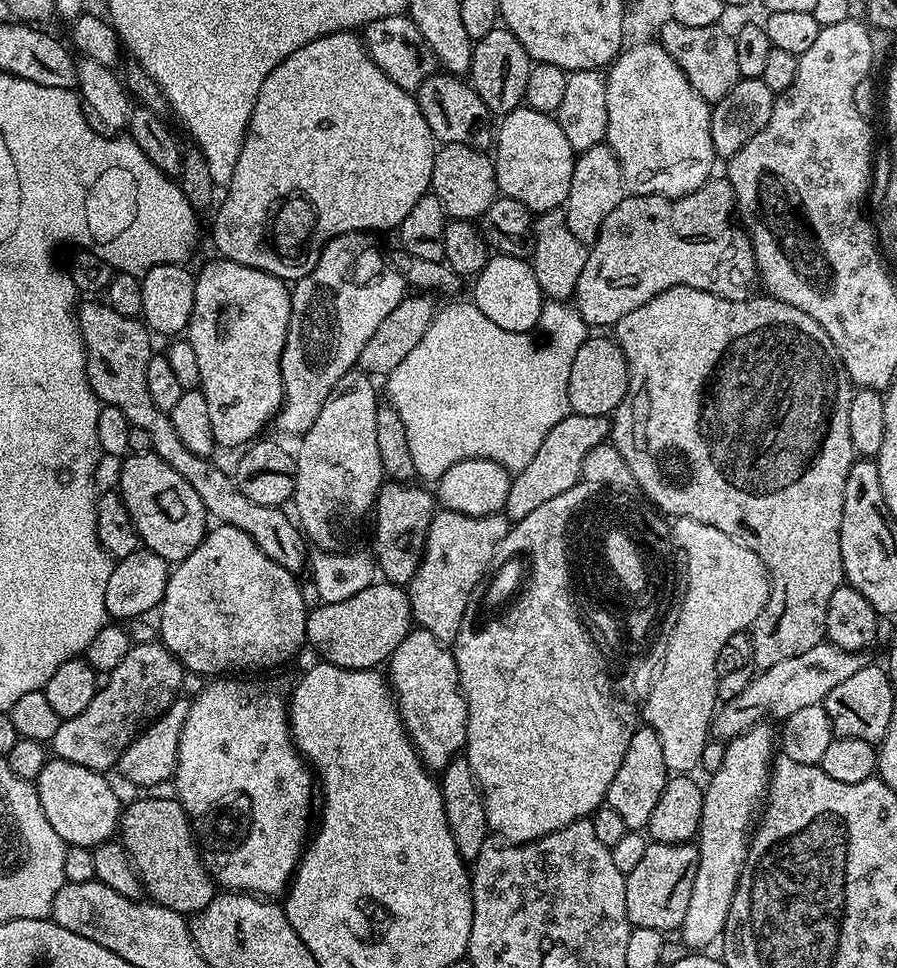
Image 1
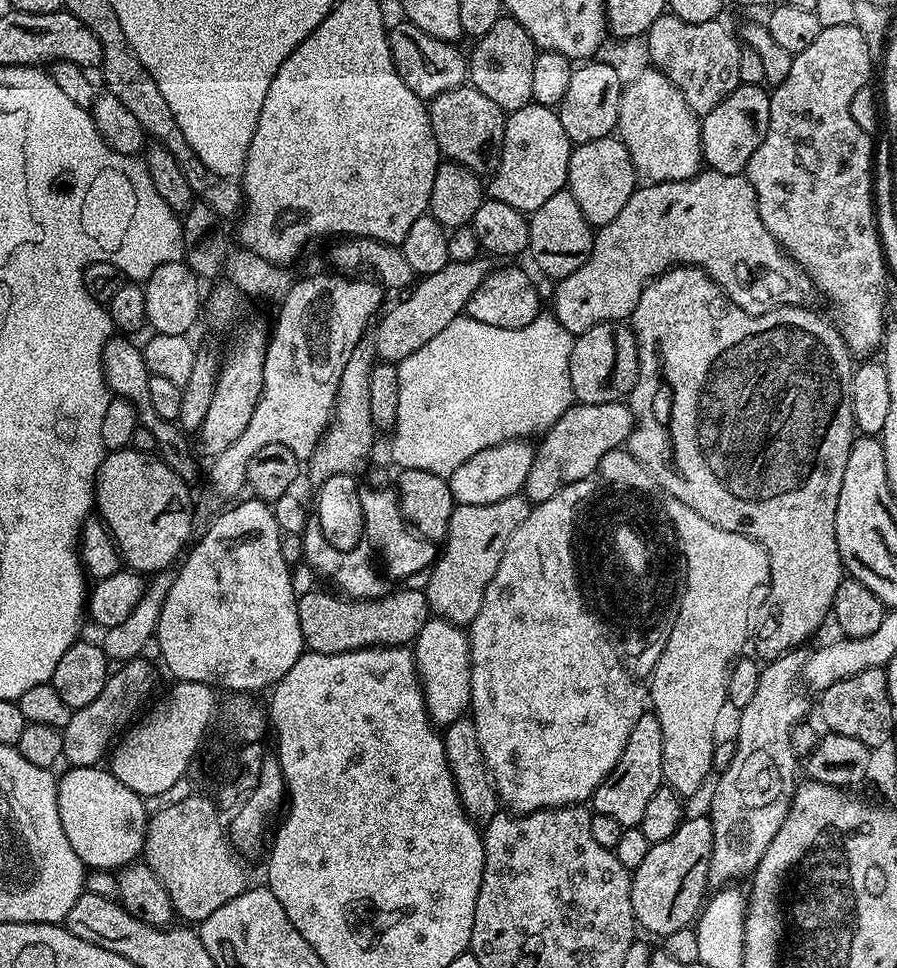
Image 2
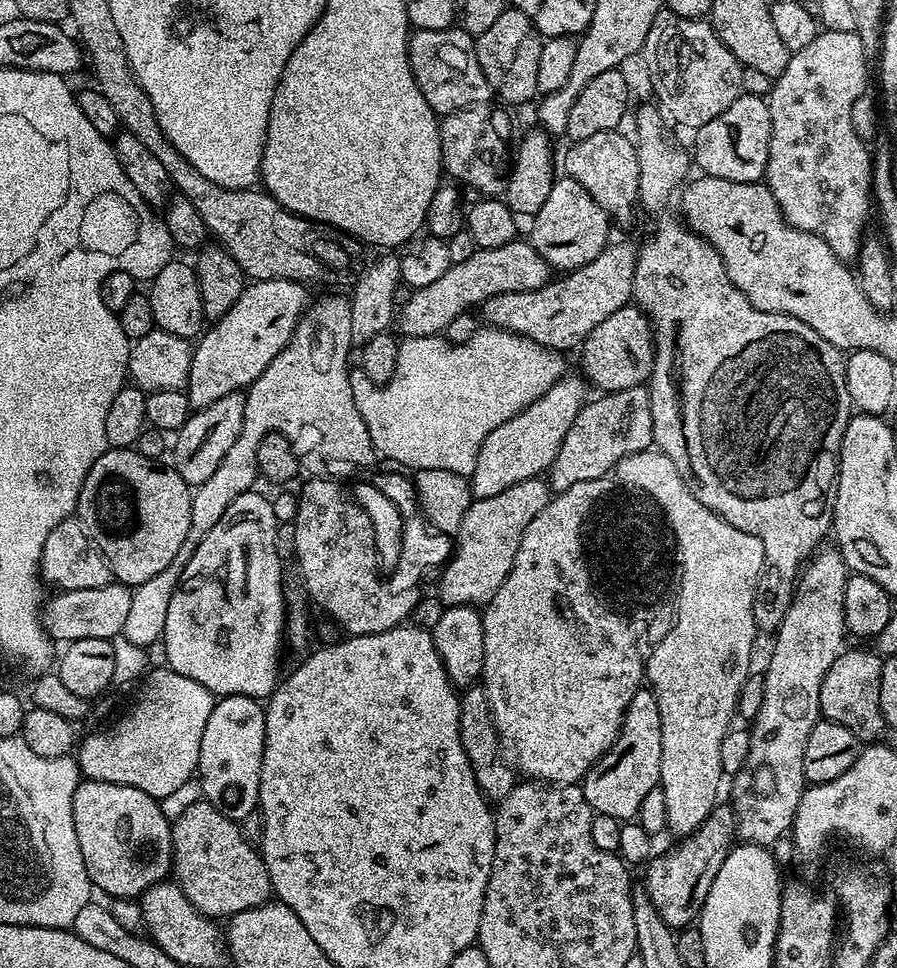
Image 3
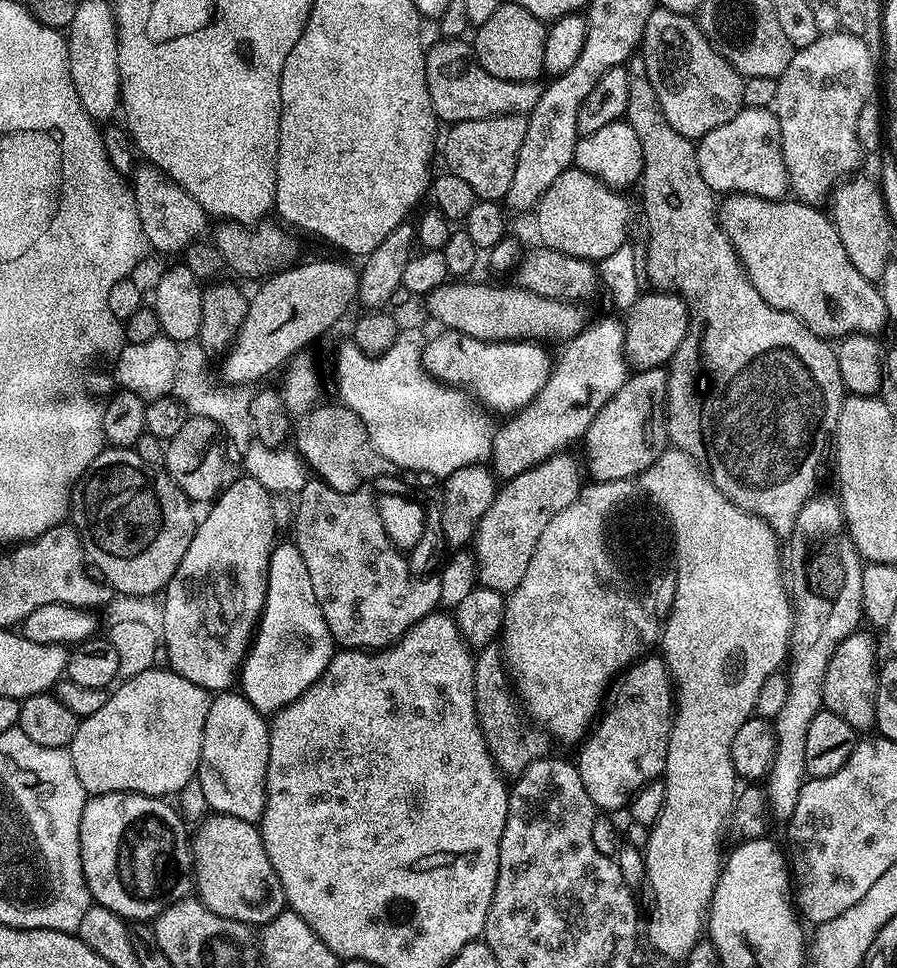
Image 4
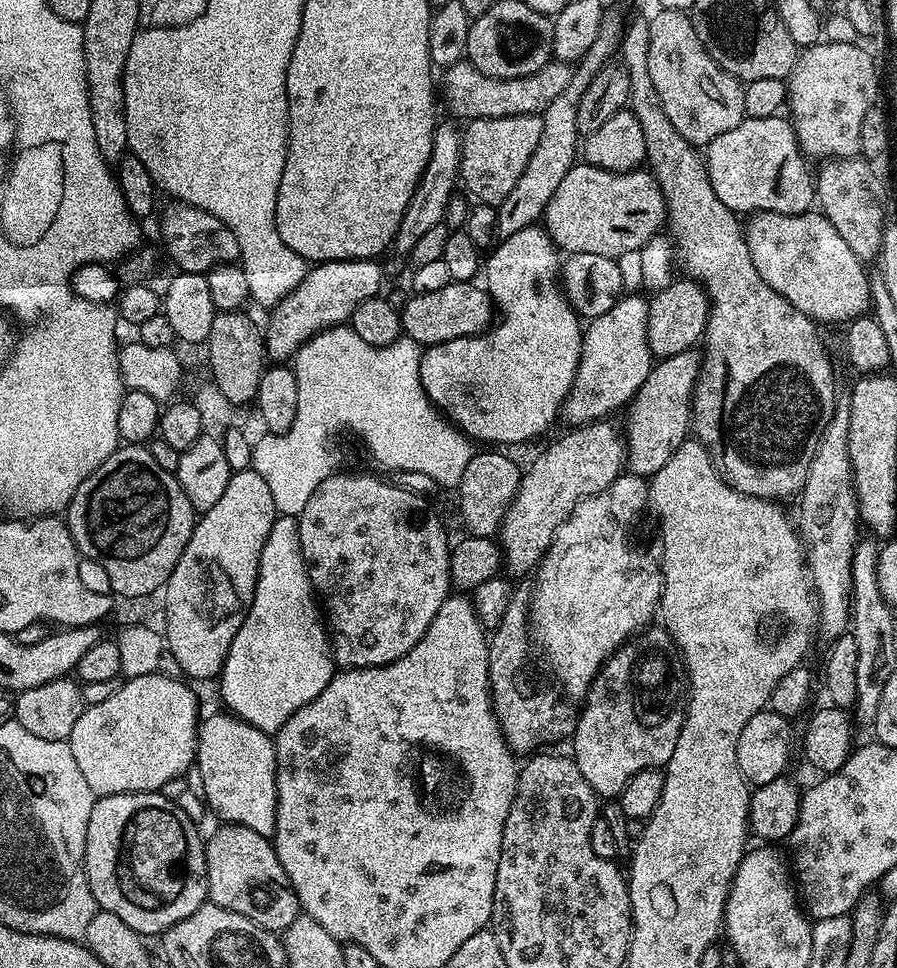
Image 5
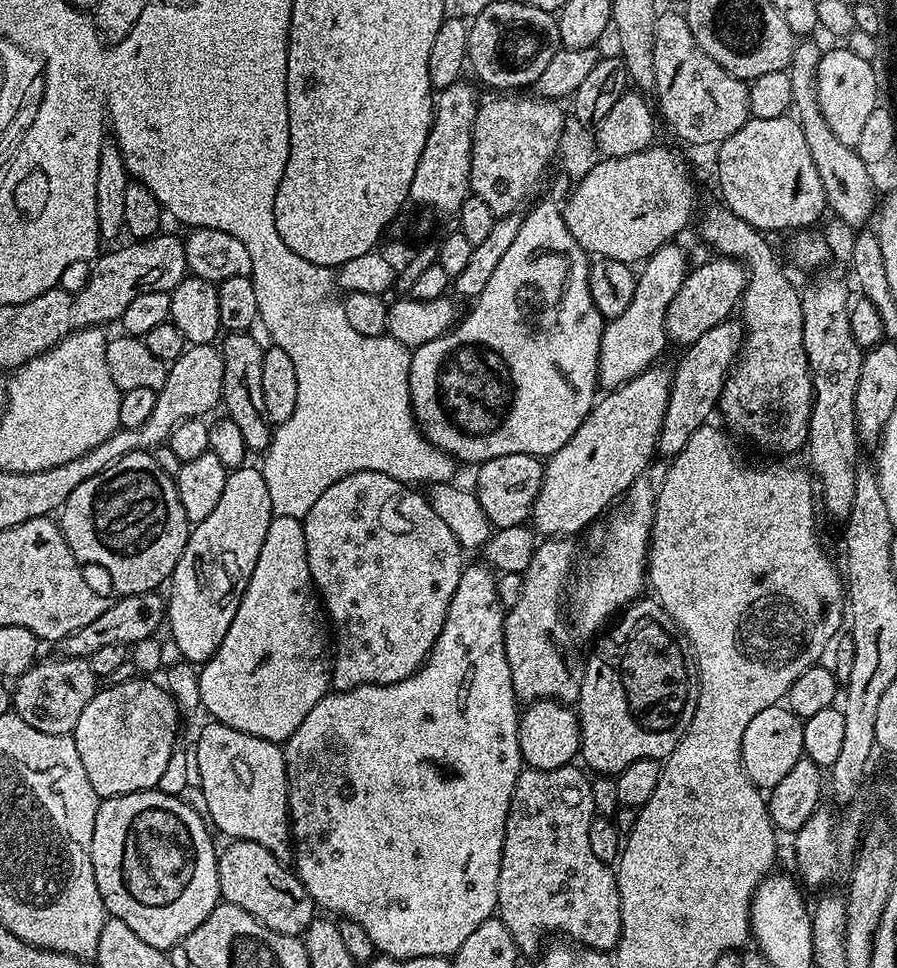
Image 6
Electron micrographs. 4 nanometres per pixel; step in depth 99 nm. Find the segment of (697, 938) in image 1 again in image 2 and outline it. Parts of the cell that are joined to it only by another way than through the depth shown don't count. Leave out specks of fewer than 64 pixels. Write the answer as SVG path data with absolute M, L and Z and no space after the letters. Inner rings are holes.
M793 650L767 661L760 669L754 698L739 709L734 758L730 766L719 773L717 780L720 781L712 792L710 819L714 838L709 885L728 886L739 876L747 877L755 872L762 854L766 854L766 846L774 842L774 834L778 834L778 826L782 826L790 810L792 795L798 787L793 732L797 724L805 723L807 716L804 715L808 712L809 693L802 683L805 659L803 651Z

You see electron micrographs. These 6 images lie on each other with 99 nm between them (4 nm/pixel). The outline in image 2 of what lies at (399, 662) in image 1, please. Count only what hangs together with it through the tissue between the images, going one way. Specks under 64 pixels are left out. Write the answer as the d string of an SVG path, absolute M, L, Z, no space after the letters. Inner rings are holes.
M431 618L426 621L411 645L412 657L416 660L416 672L420 675L420 686L424 689L424 705L432 723L447 726L465 715L471 707L472 691L470 690L470 656L467 631L459 624L451 624L443 618Z

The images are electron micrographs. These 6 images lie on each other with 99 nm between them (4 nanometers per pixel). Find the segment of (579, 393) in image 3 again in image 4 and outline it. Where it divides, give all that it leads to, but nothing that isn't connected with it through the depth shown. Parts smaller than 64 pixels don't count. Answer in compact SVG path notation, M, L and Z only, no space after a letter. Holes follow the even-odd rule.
M619 319L600 320L597 324L589 323L585 328L563 345L564 353L560 361L551 365L548 380L537 392L537 396L521 410L509 415L504 425L495 429L492 437L492 455L490 468L501 481L513 480L518 474L530 470L534 465L546 462L546 458L561 455L567 444L572 444L583 437L585 430L594 422L598 410L610 402L614 394L624 385L630 375L629 365L624 358L624 328Z

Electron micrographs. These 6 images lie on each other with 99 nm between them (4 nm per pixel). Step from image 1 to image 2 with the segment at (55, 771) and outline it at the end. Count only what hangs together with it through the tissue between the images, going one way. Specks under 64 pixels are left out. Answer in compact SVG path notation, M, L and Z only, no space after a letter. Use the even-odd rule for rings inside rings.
M69 767L67 771L59 773L56 781L58 818L62 822L62 830L66 830L66 838L70 838L70 846L74 846L74 854L78 854L78 858L88 870L94 868L118 870L133 863L144 851L144 835L150 819L150 815L144 809L145 797L124 786L107 767Z

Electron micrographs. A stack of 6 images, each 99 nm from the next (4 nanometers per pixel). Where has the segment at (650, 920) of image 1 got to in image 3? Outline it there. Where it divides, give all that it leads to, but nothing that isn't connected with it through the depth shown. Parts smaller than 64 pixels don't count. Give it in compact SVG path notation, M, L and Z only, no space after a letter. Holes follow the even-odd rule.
M717 806L691 836L683 842L676 842L680 844L674 845L669 852L653 855L648 861L648 877L642 880L642 884L648 890L654 910L658 910L669 929L684 928L699 917L706 896L710 894L711 883L734 847L737 836L735 812L731 807Z

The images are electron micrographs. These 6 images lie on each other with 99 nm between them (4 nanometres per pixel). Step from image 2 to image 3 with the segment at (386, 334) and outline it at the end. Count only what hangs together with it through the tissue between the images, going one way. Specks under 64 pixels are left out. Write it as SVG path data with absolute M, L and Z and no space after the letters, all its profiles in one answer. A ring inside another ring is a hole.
M515 239L505 246L479 248L463 262L452 264L442 278L430 282L430 286L422 286L411 293L408 301L398 308L399 335L435 336L443 333L454 322L454 318L467 313L470 306L481 305L484 301L500 293L529 292L540 289L548 283L552 269L545 259L534 250L529 241Z

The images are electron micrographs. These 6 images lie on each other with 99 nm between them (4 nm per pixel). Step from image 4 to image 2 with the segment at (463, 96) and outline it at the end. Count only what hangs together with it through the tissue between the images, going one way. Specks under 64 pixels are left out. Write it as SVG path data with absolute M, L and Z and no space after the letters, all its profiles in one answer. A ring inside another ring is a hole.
M407 22L393 27L388 33L388 41L394 66L402 82L406 82L406 86L410 86L410 90L414 90L421 100L430 102L438 94L465 87L468 80L468 56L460 53L455 43L434 38L426 34L426 30L418 30L418 26Z

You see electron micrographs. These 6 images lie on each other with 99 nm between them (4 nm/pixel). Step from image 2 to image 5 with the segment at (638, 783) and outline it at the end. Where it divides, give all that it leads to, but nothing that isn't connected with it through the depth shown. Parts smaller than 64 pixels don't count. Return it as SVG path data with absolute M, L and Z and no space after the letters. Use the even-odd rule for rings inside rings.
M648 626L639 634L625 640L624 645L605 660L600 672L592 680L592 684L588 687L588 694L582 701L576 717L576 729L570 738L572 744L571 759L576 761L578 770L582 774L582 778L586 778L586 782L596 792L600 798L616 798L619 797L620 791L626 786L626 782L630 782L630 778L634 778L634 774L638 774L647 768L663 769L670 762L670 754L674 754L674 746L678 746L678 734L684 725L686 715L686 705L688 703L688 686L686 683L686 669L679 659L677 659L676 644L672 641L672 637L668 634L668 629L663 626L652 628Z

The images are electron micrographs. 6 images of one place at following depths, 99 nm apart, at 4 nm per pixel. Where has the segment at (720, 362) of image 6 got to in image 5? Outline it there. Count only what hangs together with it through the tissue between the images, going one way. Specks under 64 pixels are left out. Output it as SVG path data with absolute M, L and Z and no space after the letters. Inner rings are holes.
M687 348L682 354L665 356L653 367L652 373L642 382L642 386L637 390L634 399L631 401L628 412L628 436L626 432L626 464L631 475L650 478L678 450L678 446L683 444L690 436L690 425L692 423L692 389L695 385L697 375L702 363L702 356L696 348Z

